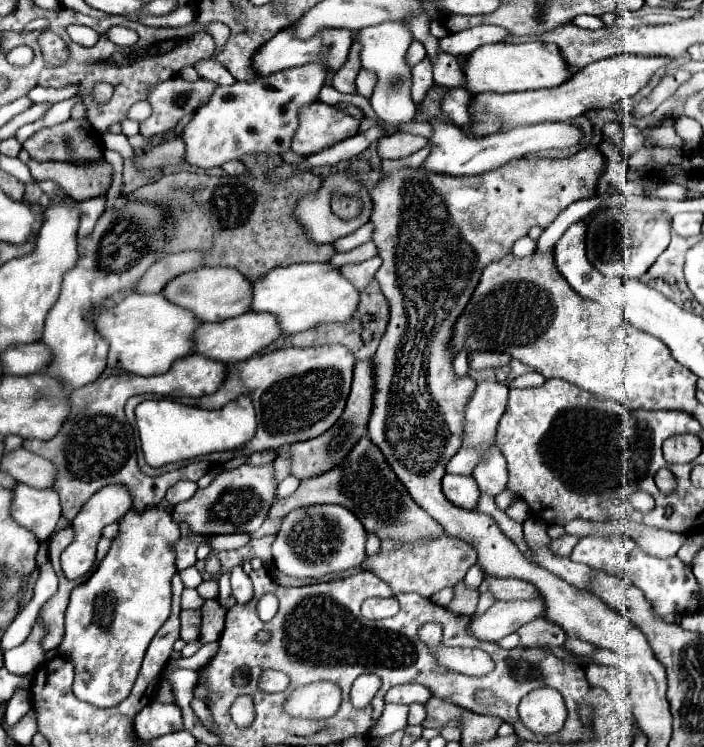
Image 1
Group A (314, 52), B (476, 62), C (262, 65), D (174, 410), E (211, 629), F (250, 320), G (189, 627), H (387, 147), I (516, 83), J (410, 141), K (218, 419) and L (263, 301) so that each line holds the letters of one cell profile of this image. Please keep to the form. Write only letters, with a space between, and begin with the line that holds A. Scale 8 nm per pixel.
A C
B I
D K
E
F
G
H J
L

